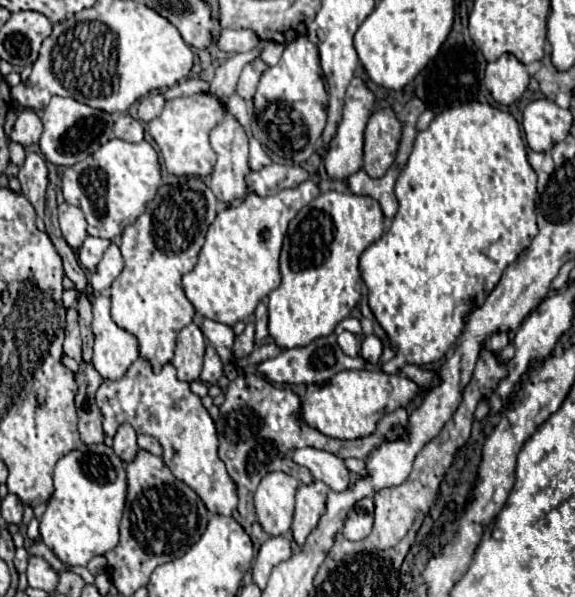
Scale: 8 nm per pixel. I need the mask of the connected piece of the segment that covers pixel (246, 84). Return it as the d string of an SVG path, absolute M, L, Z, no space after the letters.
M260 59L248 63L248 65L242 69L242 75L240 75L236 93L238 93L240 97L244 97L246 101L252 101L252 97L254 97L254 93L256 93L256 87L258 87L258 81L260 81L260 75L262 75L262 71L264 71L266 67L268 67L268 65L266 65L264 61L260 61Z

